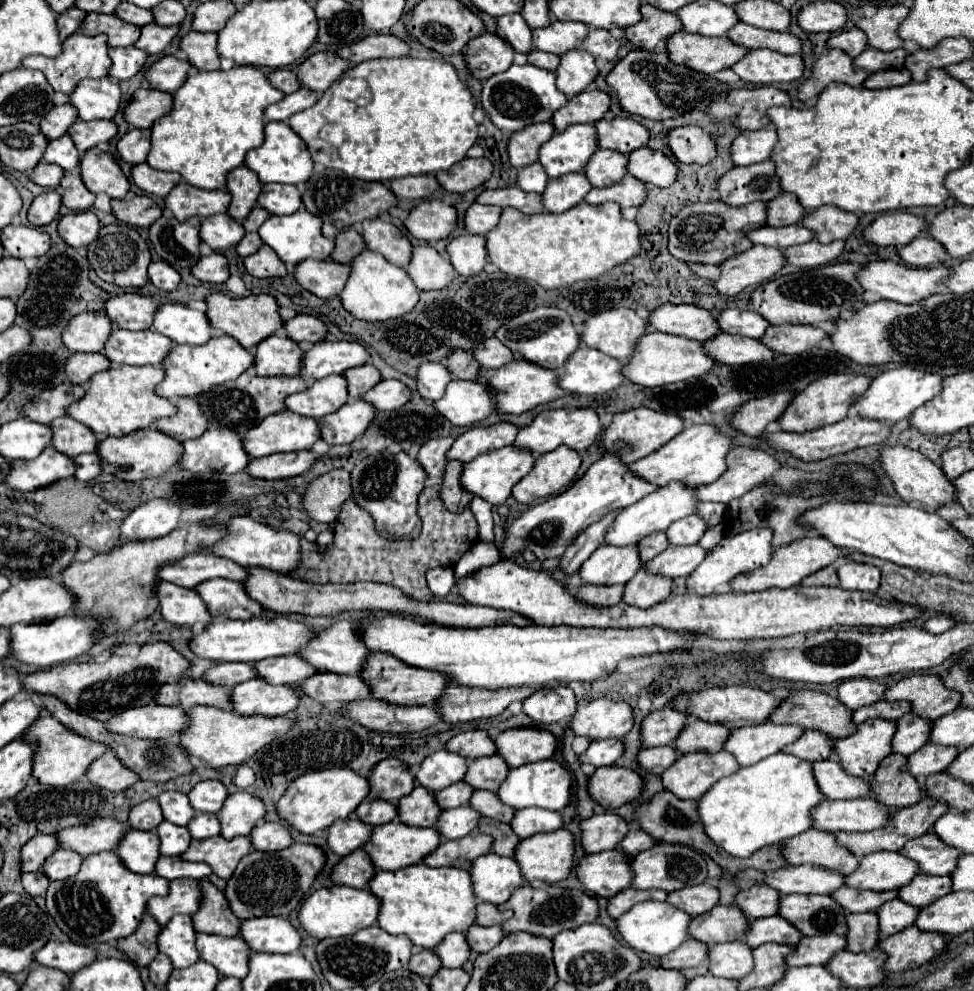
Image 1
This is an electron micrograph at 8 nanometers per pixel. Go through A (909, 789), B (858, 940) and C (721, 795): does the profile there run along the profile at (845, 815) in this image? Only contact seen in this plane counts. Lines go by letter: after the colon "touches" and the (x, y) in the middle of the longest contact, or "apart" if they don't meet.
A: touches (882, 803)
B: apart
C: touches (813, 810)

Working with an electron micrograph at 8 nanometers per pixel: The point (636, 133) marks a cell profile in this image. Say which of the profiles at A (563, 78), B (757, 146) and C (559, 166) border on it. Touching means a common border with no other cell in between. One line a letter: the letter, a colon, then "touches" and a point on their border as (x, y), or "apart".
A: apart
B: apart
C: touches (597, 135)

